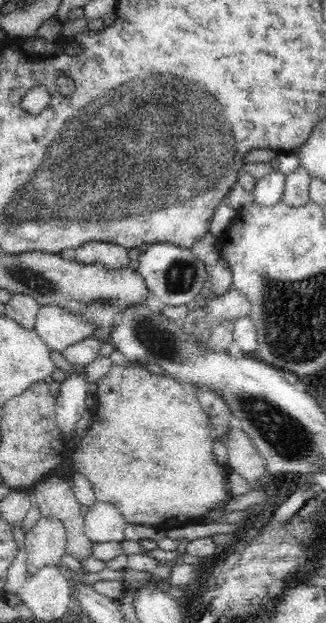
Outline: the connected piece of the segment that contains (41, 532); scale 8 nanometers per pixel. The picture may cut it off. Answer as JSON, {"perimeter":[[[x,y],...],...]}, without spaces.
{"perimeter":[[[40,517],[36,525],[25,534],[25,549],[26,549],[26,571],[28,575],[33,575],[39,572],[42,567],[58,567],[60,558],[65,556],[66,531],[60,525],[60,521],[56,519],[46,519]]]}

